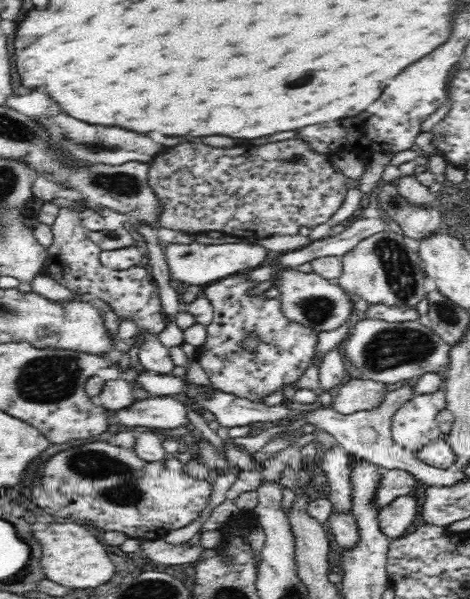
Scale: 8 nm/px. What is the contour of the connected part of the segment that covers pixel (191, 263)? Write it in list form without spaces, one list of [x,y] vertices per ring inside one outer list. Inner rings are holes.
[[[236,241],[222,244],[167,244],[165,258],[173,279],[189,283],[189,285],[203,285],[204,283],[216,282],[224,277],[237,273],[253,270],[267,259],[267,249],[260,242]]]

